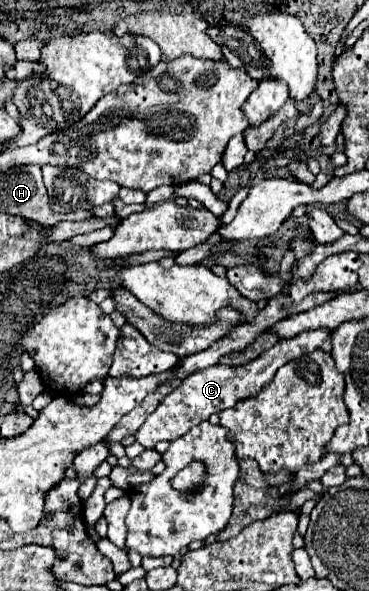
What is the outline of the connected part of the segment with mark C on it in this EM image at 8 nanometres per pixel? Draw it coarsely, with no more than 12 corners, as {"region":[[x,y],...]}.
{"region":[[319,327],[243,367],[191,373],[145,419],[135,439],[153,449],[215,411],[255,397],[287,361],[331,335]]}

